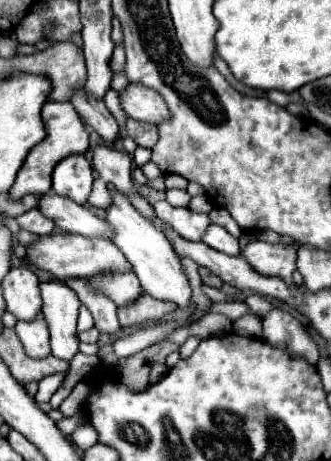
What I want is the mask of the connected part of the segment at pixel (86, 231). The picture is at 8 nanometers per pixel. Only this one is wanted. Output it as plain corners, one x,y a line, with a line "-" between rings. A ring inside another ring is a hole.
48,193
40,197
38,207
46,217
52,217
58,229
66,233
76,233
86,239
112,239
112,227
108,221
100,219
86,205
80,205
70,197

